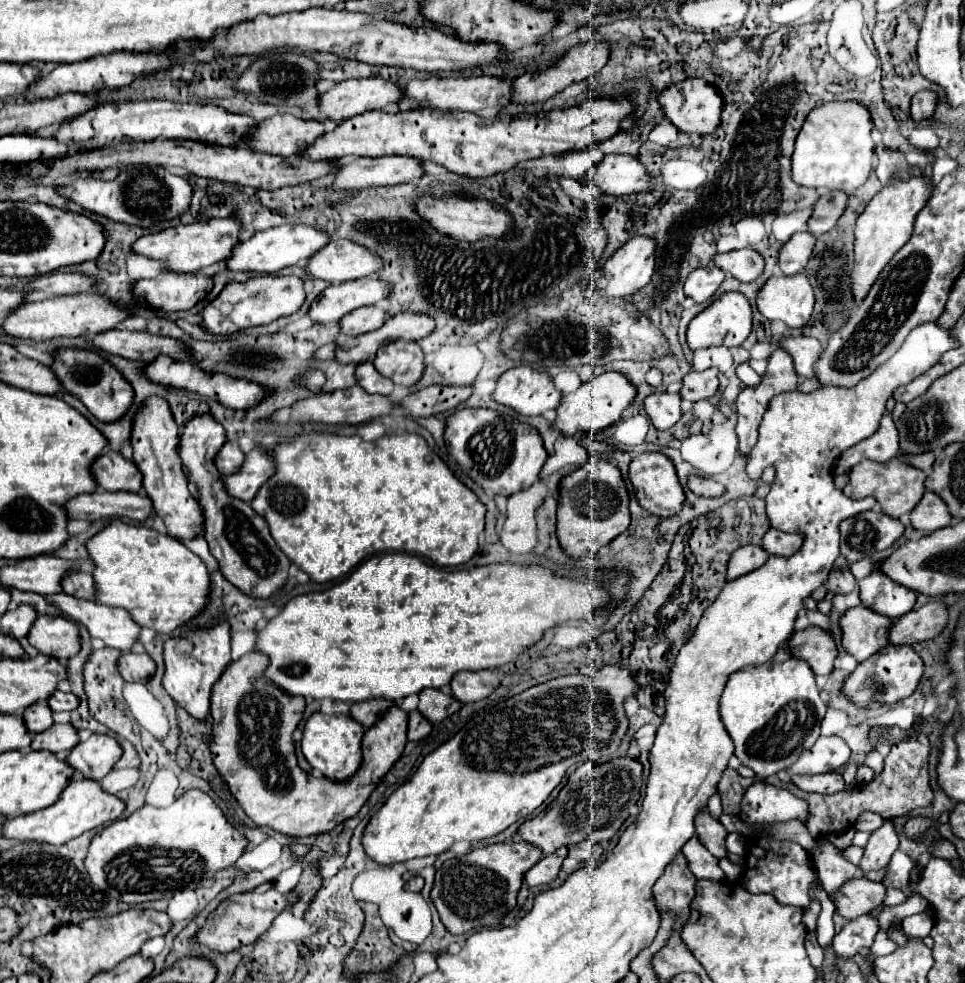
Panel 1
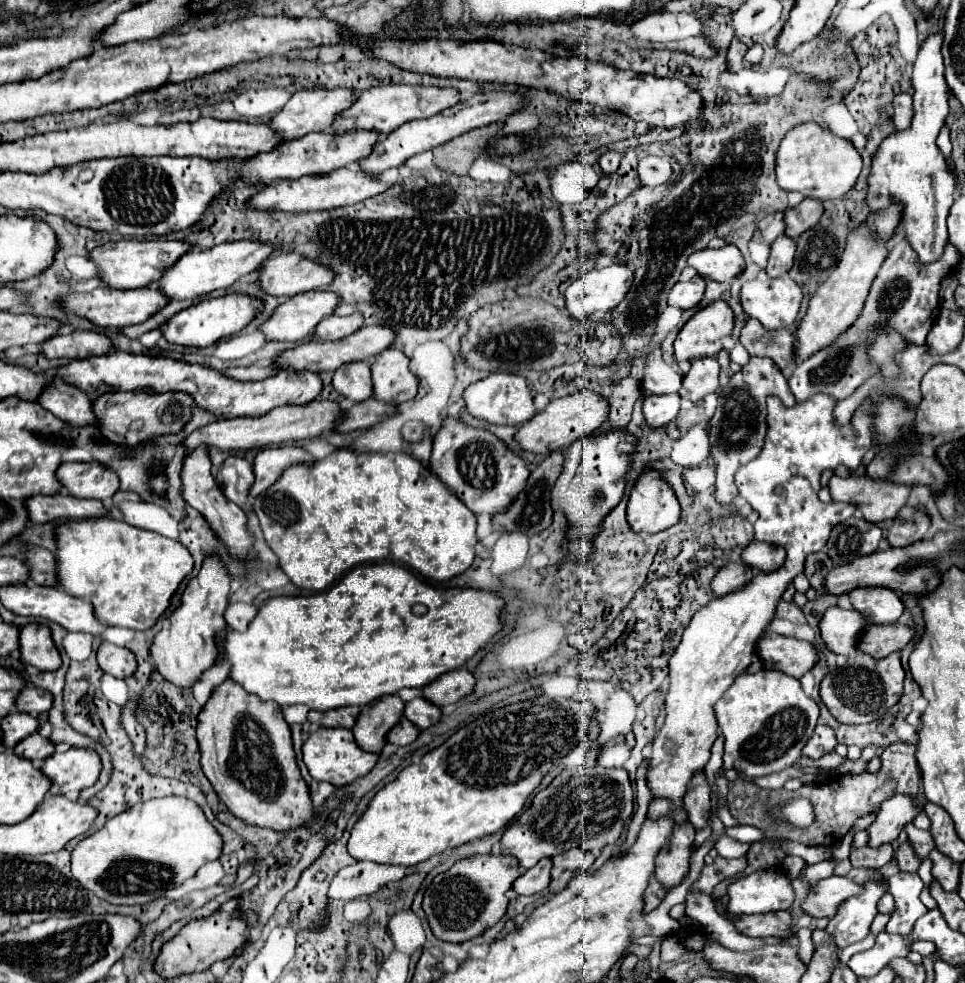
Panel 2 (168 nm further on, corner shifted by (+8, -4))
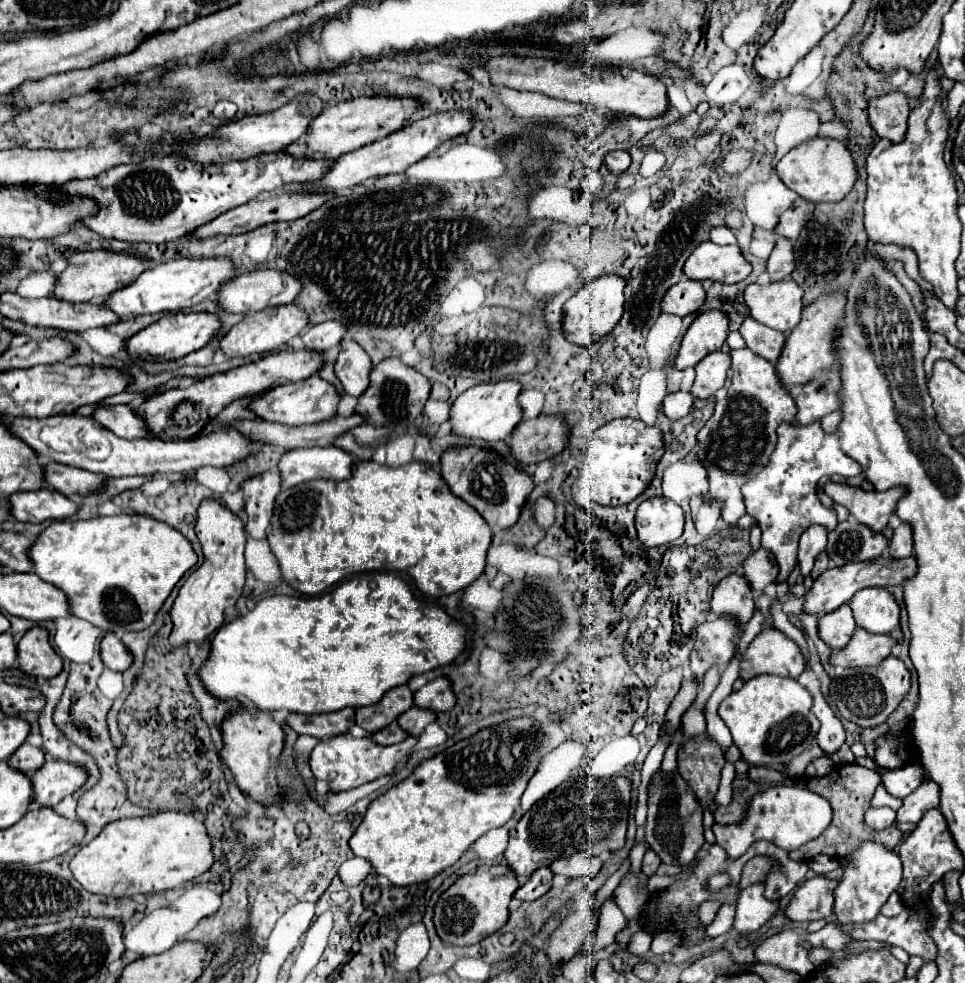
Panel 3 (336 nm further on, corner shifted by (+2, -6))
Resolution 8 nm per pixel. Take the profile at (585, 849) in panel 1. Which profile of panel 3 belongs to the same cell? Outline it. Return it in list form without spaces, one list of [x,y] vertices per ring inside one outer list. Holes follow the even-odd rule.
[[[576,852],[570,858],[562,858],[552,862],[550,870],[554,874],[564,874],[568,878],[594,878],[602,868],[602,860],[592,854]]]

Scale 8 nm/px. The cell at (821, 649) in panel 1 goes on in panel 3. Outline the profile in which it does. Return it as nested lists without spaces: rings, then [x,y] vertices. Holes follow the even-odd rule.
[[[776,628],[762,630],[748,646],[742,656],[744,680],[750,680],[758,674],[776,674],[798,678],[806,668],[806,660],[800,652],[800,646]]]

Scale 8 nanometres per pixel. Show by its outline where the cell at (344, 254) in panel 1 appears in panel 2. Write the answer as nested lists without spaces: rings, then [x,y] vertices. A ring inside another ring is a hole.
[[[294,252],[278,254],[262,262],[256,284],[270,296],[296,296],[308,290],[318,290],[334,280],[330,268],[306,260]]]

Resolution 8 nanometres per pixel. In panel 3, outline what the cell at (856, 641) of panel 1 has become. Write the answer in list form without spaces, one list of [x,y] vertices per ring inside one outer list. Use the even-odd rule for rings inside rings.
[[[848,604],[840,606],[840,610],[824,614],[818,620],[818,634],[832,650],[844,648],[844,644],[850,642],[854,628],[856,624],[854,624],[854,616]]]

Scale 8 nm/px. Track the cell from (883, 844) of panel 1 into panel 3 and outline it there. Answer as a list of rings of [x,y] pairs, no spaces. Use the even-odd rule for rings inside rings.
[[[924,780],[910,796],[902,800],[896,812],[896,822],[920,822],[920,818],[938,806],[938,786],[932,780]]]

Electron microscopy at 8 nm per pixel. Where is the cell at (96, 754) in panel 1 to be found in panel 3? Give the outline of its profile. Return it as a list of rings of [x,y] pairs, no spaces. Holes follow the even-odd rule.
[[[52,760],[38,768],[30,780],[34,782],[34,802],[40,806],[56,806],[86,784],[88,770],[74,762]]]

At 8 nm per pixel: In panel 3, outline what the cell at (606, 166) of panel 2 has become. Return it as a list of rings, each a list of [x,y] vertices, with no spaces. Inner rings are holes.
[[[614,150],[614,152],[608,152],[606,158],[604,158],[604,166],[608,168],[608,172],[614,172],[614,174],[622,174],[628,170],[630,166],[630,154],[624,152],[624,150]]]

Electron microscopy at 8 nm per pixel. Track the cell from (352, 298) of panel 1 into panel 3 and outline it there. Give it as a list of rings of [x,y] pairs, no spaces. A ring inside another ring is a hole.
[[[284,304],[284,306],[274,306],[268,310],[252,312],[248,314],[240,324],[236,324],[220,342],[220,350],[224,350],[230,356],[250,356],[250,354],[262,354],[262,352],[272,352],[278,350],[282,344],[298,336],[304,328],[310,326],[308,312],[300,308],[298,304]]]

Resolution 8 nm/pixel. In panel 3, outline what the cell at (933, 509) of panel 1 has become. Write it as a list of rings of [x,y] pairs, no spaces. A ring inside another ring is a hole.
[[[902,522],[890,540],[890,556],[892,558],[908,558],[914,552],[914,542],[912,542],[912,528],[910,524]]]

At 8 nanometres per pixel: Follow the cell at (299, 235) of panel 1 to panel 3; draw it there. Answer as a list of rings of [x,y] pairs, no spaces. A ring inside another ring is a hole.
[[[230,258],[172,260],[166,264],[152,266],[150,270],[140,274],[136,282],[132,282],[124,290],[116,290],[114,294],[110,294],[110,298],[104,304],[112,308],[116,314],[120,314],[120,318],[126,318],[128,314],[140,316],[156,312],[180,312],[214,296],[222,288],[222,284],[226,284],[234,276],[238,276],[238,268]]]

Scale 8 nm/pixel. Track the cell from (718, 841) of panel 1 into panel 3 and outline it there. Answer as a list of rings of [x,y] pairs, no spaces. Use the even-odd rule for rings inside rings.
[[[690,738],[678,752],[678,772],[688,782],[690,790],[702,808],[714,804],[720,784],[720,770],[726,764],[724,752],[710,738]]]

